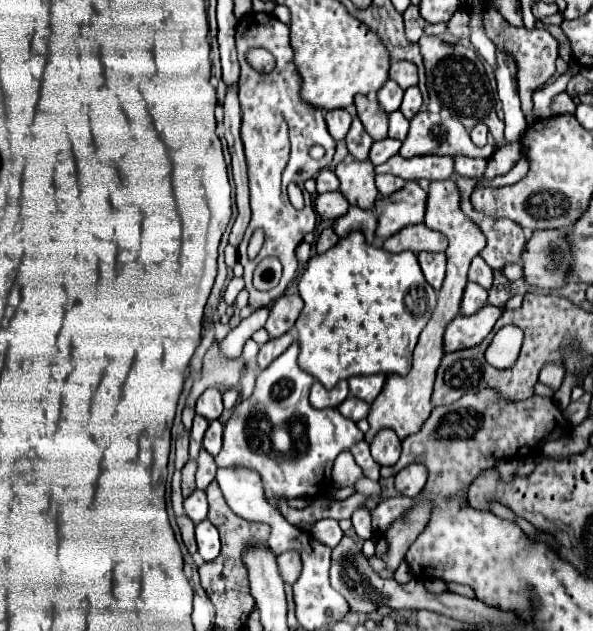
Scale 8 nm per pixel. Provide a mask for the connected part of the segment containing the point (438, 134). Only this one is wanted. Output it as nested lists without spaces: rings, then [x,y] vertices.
[[[419,111],[411,119],[409,135],[401,145],[401,157],[417,155],[467,155],[479,149],[473,145],[469,131],[457,119],[443,119],[439,113]]]

